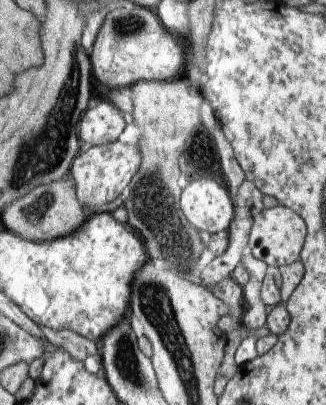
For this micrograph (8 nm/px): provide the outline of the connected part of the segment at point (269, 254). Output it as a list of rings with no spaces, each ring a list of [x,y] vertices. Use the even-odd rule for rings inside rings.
[[[285,206],[264,208],[262,212],[254,217],[247,251],[251,252],[256,259],[264,261],[266,266],[280,268],[299,260],[306,237],[306,223],[292,209]]]

